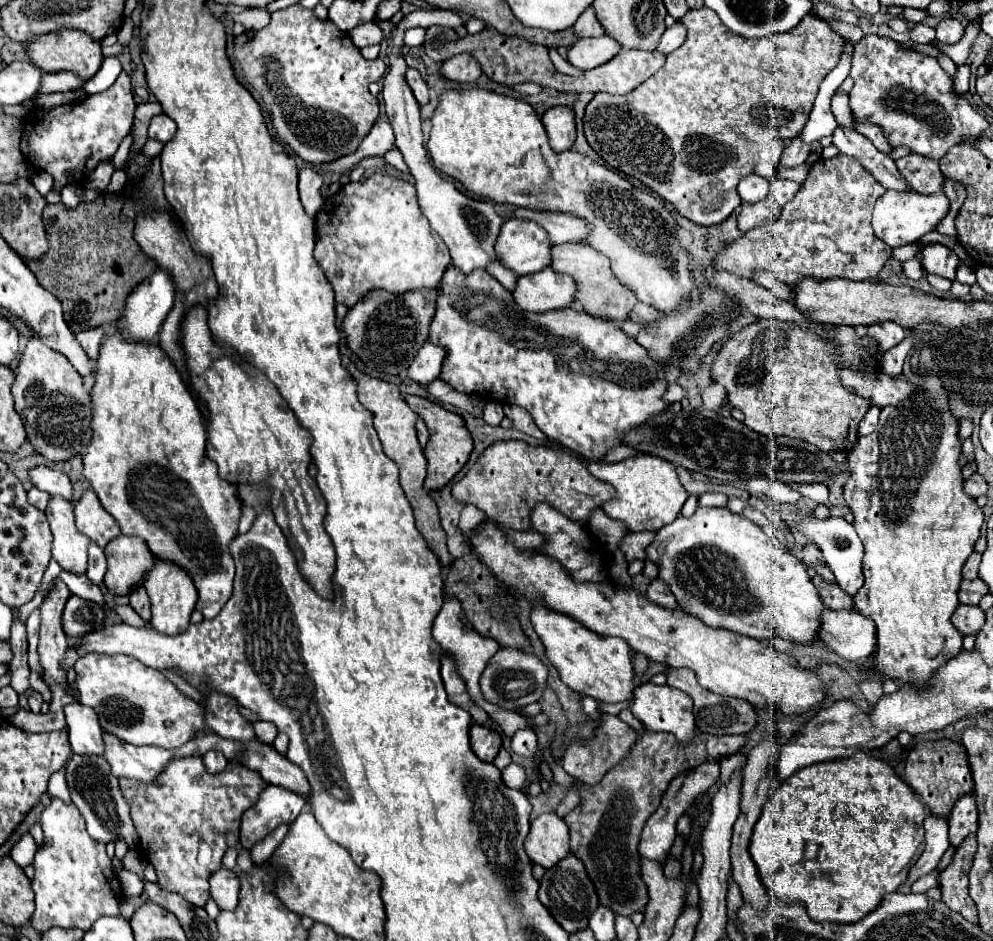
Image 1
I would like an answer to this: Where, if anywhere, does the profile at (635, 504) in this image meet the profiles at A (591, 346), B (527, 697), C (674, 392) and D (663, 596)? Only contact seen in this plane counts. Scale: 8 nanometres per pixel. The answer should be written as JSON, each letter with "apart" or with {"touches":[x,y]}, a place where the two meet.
{"A":{"touches":[585,458]},"B":"apart","C":"apart","D":"apart"}

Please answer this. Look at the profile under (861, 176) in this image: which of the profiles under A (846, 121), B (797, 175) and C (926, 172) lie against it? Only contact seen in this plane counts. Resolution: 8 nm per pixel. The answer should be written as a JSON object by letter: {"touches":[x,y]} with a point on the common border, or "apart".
{"A":"apart","B":{"touches":[807,175]},"C":"apart"}

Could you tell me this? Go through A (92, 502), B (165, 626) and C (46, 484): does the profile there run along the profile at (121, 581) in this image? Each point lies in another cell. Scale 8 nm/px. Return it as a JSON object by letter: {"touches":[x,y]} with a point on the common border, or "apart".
{"A":{"touches":[110,540]},"B":{"touches":[149,570]},"C":"apart"}

